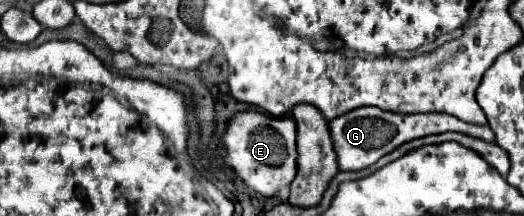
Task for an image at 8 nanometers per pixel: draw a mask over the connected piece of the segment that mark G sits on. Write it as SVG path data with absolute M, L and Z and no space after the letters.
M362 106L358 110L350 110L332 122L328 122L330 134L334 140L334 150L338 154L338 166L340 170L362 170L372 166L376 160L380 160L384 154L396 150L404 142L424 138L430 134L442 134L442 132L462 132L466 136L474 136L480 140L490 140L494 142L494 132L492 128L478 126L478 124L468 124L462 122L456 116L442 114L442 112L430 112L430 114L396 114L396 112L386 112L376 106Z

